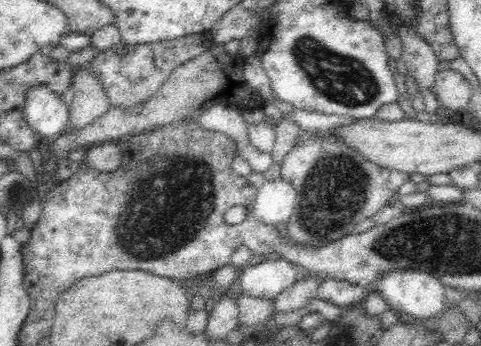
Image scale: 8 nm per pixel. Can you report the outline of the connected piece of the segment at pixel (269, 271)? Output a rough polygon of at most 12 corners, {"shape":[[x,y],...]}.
{"shape":[[263,257],[242,269],[235,292],[271,300],[300,271]]}

